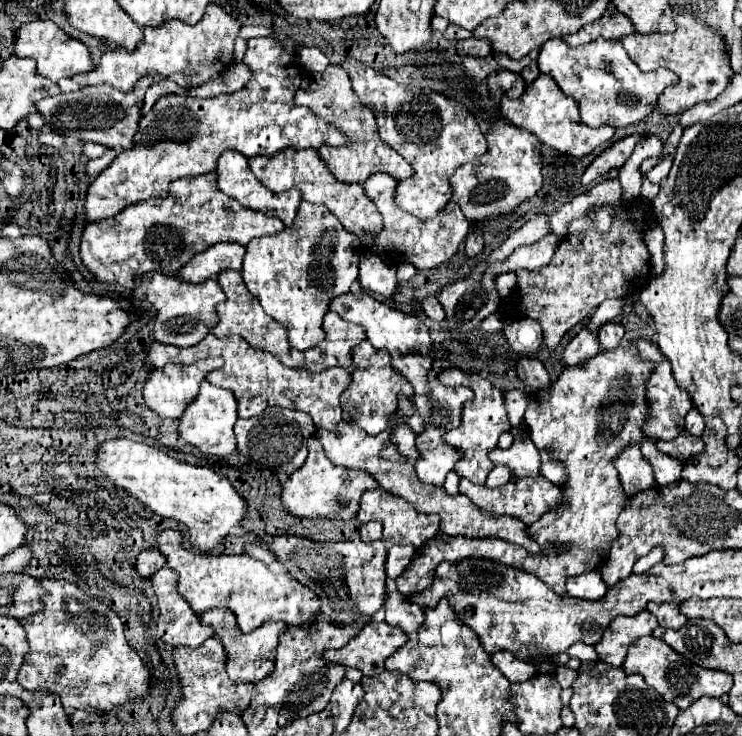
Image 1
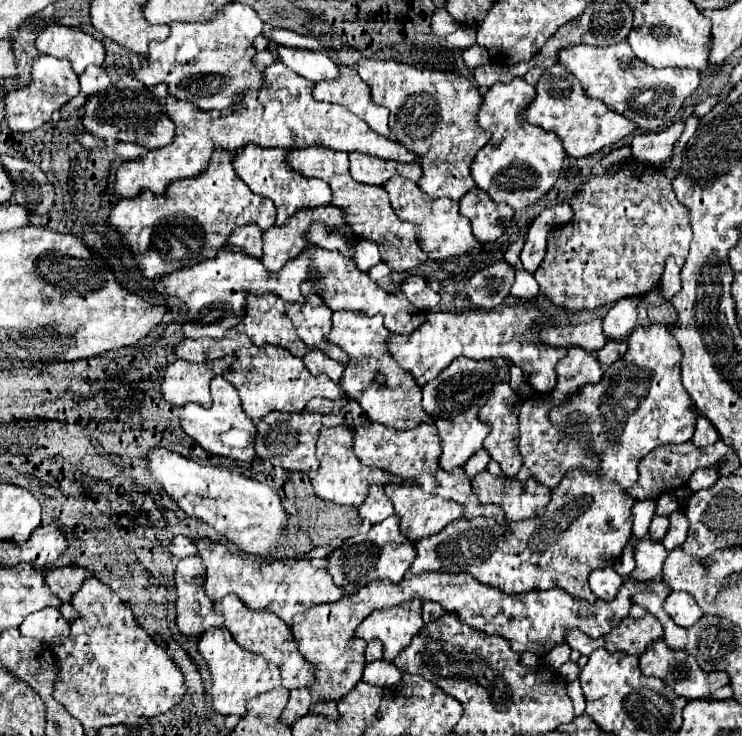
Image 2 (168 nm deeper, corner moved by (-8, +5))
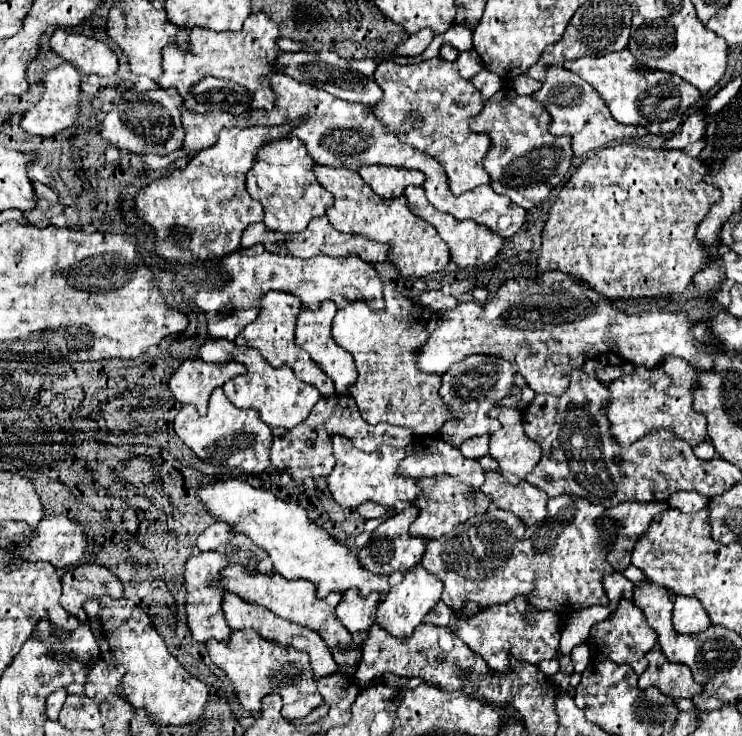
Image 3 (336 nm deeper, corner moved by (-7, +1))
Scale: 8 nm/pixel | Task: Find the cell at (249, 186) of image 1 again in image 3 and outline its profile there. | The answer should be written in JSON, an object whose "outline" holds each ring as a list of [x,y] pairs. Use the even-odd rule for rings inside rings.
{"outline":[[[296,137],[266,143],[258,149],[256,163],[246,175],[246,189],[252,199],[264,205],[264,225],[270,231],[280,233],[300,233],[308,227],[310,219],[320,217],[334,203],[332,193],[320,187],[312,173],[312,157],[302,141]]]}

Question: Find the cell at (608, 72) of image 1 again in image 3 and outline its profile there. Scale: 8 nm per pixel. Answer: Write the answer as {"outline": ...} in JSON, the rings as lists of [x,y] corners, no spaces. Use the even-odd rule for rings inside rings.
{"outline":[[[622,49],[620,53],[608,53],[604,57],[580,57],[576,61],[566,61],[564,67],[568,67],[572,73],[578,73],[600,93],[616,121],[640,125],[648,133],[656,135],[674,133],[684,119],[684,111],[700,97],[700,91],[682,77],[644,69],[644,65],[640,65],[628,49]],[[668,99],[670,103],[666,103]]]}

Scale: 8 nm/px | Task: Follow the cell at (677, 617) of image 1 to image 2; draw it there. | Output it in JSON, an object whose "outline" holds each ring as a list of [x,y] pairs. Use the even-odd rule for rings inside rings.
{"outline":[[[673,591],[663,603],[663,609],[671,615],[671,619],[679,627],[691,627],[705,615],[701,613],[701,607],[697,605],[697,601],[693,601],[693,597],[685,591]]]}

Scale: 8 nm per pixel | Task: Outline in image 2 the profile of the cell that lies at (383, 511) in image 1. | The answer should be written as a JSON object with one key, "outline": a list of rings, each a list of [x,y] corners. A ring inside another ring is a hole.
{"outline":[[[403,481],[403,483],[397,483],[397,485],[387,485],[385,493],[393,501],[395,513],[401,517],[401,533],[405,537],[409,537],[411,541],[419,541],[419,539],[423,539],[427,535],[435,535],[445,525],[449,525],[451,521],[455,521],[455,519],[459,519],[463,515],[463,507],[459,503],[437,497],[433,493],[427,493],[417,483]]]}

